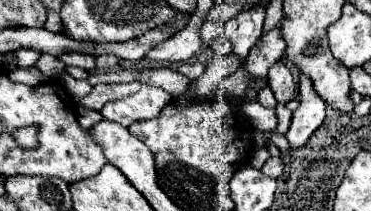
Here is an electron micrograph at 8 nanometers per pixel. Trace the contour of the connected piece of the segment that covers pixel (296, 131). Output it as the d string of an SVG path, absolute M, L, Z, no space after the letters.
M300 75L300 107L292 115L292 123L286 131L286 139L292 149L306 145L310 135L322 125L326 113L324 113L324 101L316 95L310 77Z

